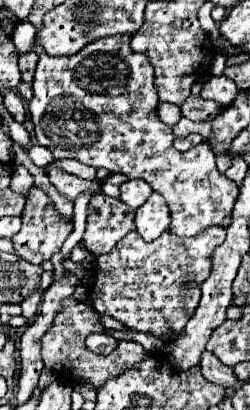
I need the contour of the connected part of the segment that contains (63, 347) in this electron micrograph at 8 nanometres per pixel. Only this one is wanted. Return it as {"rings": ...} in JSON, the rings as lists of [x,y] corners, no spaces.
{"rings":[[[78,301],[72,307],[60,309],[60,315],[56,315],[52,327],[42,337],[42,361],[44,361],[44,367],[54,369],[64,383],[72,383],[72,381],[90,383],[92,387],[98,389],[108,379],[122,375],[132,365],[136,365],[136,363],[150,357],[150,353],[142,345],[138,345],[134,341],[124,341],[124,339],[118,341],[116,351],[112,351],[110,355],[96,355],[96,353],[92,353],[92,351],[88,351],[84,347],[84,339],[88,335],[92,335],[92,333],[108,333],[104,329],[104,325],[102,325],[100,313],[96,309],[92,309],[92,305],[88,305],[84,301]]]}

